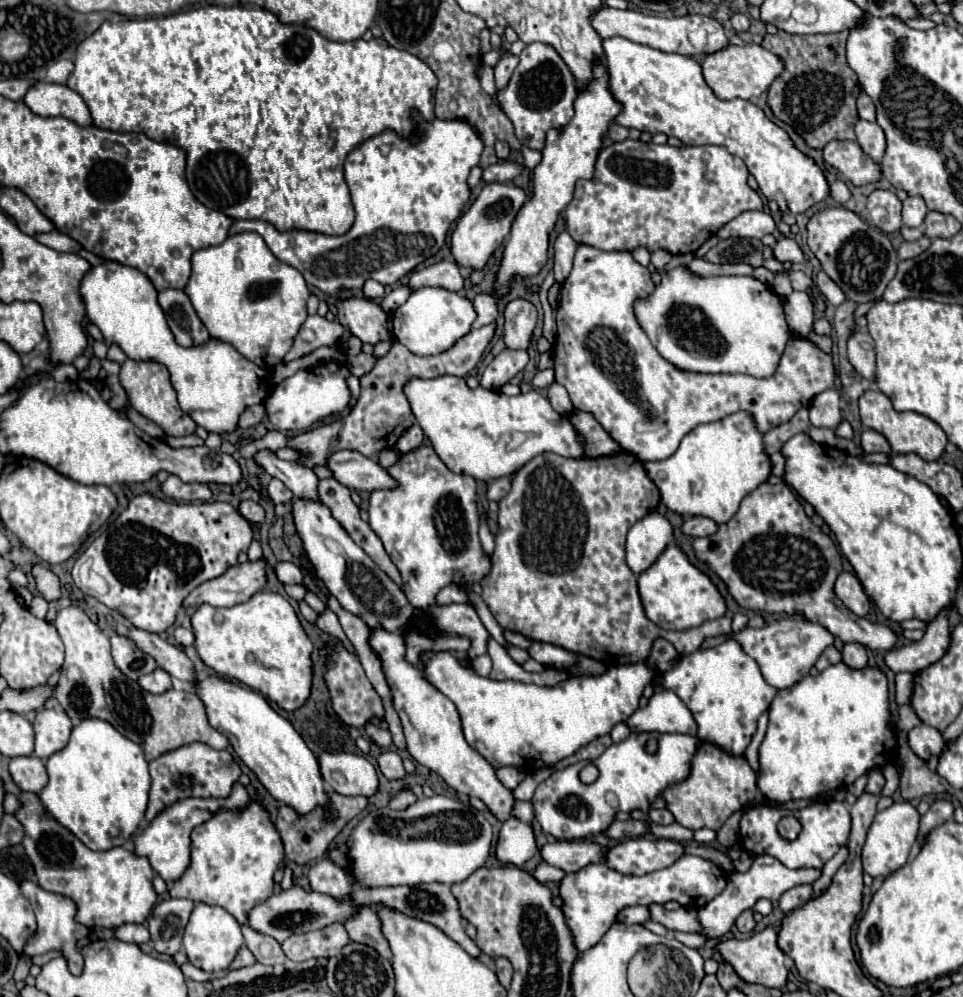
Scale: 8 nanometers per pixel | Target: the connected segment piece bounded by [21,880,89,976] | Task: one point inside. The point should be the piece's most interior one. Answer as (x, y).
(57, 930)

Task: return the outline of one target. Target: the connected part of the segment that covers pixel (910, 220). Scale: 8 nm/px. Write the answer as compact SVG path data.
M909 196L903 200L903 224L919 228L927 216L927 204L919 196Z

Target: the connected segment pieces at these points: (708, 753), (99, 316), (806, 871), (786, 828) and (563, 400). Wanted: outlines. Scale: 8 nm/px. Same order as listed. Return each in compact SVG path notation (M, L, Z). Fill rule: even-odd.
M699 742L697 754L691 760L689 776L671 784L663 792L663 800L667 802L667 810L675 816L675 822L687 826L691 830L711 828L719 830L723 822L737 812L745 802L751 802L757 794L755 786L755 772L751 770L745 756L733 756L721 750L713 742Z
M103 262L81 278L81 296L87 318L101 330L105 344L121 346L133 360L157 360L165 364L181 410L209 432L231 432L247 406L265 402L271 384L269 372L243 358L229 342L209 338L203 346L191 348L175 342L157 302L157 290L143 272L119 262Z
M755 856L753 860L753 866L745 872L745 874L731 874L729 880L727 880L727 888L717 896L713 898L707 906L699 908L699 922L703 926L703 932L709 936L709 938L719 938L723 936L725 932L729 932L729 928L735 924L735 918L743 912L743 910L749 910L753 908L753 904L761 898L767 898L771 902L779 900L779 896L783 892L787 892L789 888L793 886L799 886L799 884L813 884L817 878L819 878L821 870L813 870L813 868L799 868L799 870L791 870L787 866L783 866L777 858L773 856Z
M785 816L785 818L779 820L779 826L777 828L779 828L779 834L783 838L795 840L797 834L799 834L799 830L801 830L801 824L799 824L799 820L795 816Z
M553 382L553 384L549 386L549 394L547 394L547 398L549 398L551 406L553 406L559 414L569 416L569 414L573 412L573 404L571 404L571 400L569 400L569 394L567 394L567 390L565 390L561 384Z

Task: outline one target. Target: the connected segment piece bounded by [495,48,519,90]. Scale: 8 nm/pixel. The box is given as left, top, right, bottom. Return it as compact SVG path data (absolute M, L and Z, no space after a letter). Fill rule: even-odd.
M501 48L501 54L503 56L501 56L499 64L495 66L495 84L497 84L497 90L503 90L503 86L507 86L511 74L515 70L515 66L519 64L519 58L517 56L511 56L507 50Z

